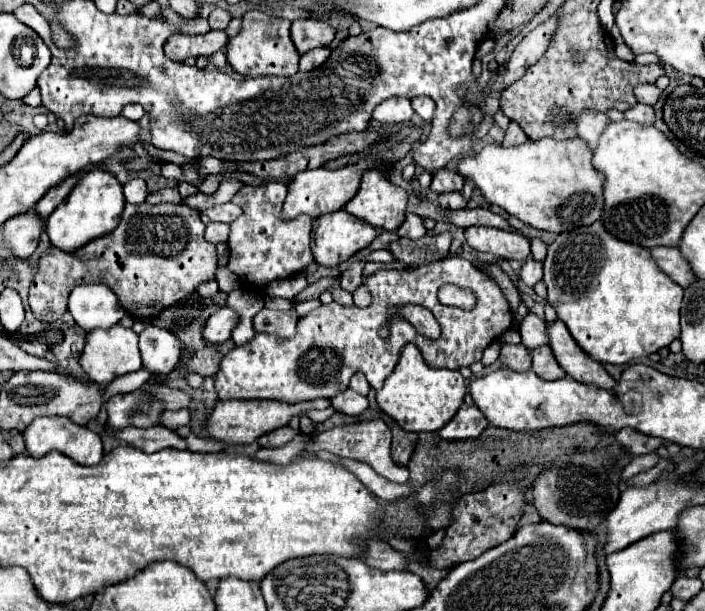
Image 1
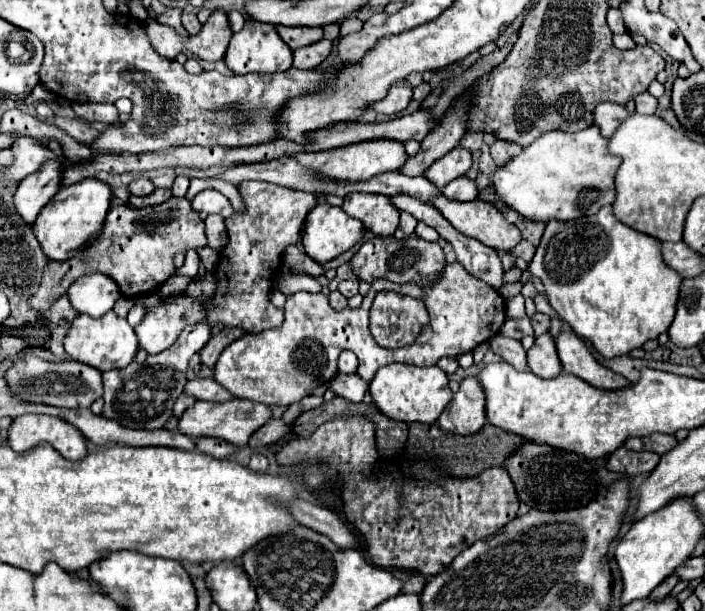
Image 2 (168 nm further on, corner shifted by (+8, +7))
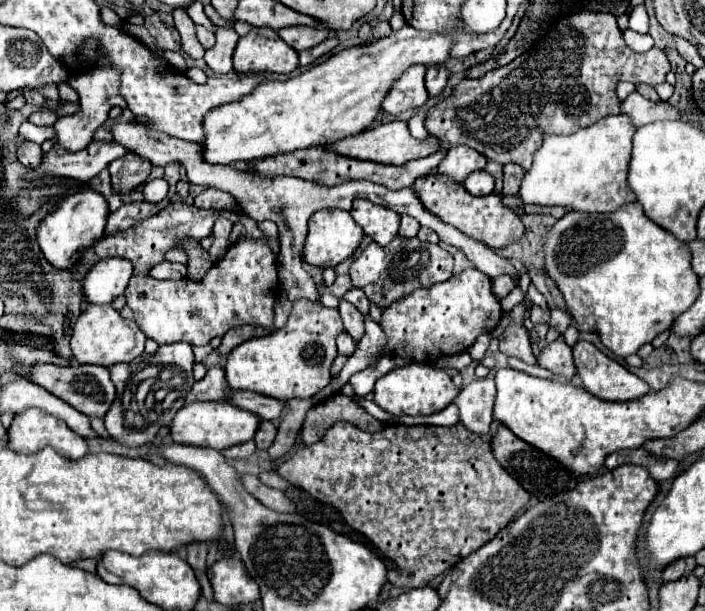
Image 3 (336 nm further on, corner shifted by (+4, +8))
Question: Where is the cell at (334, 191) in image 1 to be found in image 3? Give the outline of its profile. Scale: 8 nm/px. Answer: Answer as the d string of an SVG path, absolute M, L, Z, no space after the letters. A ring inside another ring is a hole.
M389 122L389 124L381 124L373 130L365 130L357 136L351 136L351 138L345 138L341 142L335 142L331 146L327 146L327 150L333 150L341 156L347 156L347 158L355 158L355 160L367 160L367 162L377 162L377 164L393 164L393 166L401 166L409 160L415 160L415 158L425 158L429 154L433 154L437 148L441 146L439 140L435 140L433 136L429 136L429 140L425 142L419 142L415 140L409 130L407 130L407 124L405 122Z

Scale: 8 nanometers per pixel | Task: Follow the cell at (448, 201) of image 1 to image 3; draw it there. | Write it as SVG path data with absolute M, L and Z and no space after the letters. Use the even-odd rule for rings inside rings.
M479 170L479 172L473 172L469 174L465 180L463 180L463 186L469 194L473 196L485 196L485 194L491 194L493 192L493 176L487 174L485 170Z

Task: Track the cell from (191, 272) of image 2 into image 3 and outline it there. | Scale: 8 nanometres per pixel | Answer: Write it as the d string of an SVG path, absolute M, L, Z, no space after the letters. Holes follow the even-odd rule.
M161 262L159 270L151 270L151 276L157 280L183 280L187 276L187 266Z

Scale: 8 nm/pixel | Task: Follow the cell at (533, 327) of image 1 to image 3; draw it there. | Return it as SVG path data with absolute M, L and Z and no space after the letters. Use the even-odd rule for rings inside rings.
M559 308L551 310L551 318L549 318L549 324L547 324L549 328L553 328L553 330L559 332L559 334L563 334L569 324L571 324L571 318L569 318L567 312L563 312L563 310L559 310Z

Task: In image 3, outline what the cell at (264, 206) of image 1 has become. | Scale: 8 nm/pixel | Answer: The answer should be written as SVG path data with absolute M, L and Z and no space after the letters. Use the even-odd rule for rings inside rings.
M241 238L227 254L213 264L203 280L155 280L151 276L131 276L125 290L127 306L135 314L137 326L143 334L159 346L173 342L189 342L205 346L211 338L225 334L229 328L243 324L257 324L273 330L273 304L277 280L277 256L263 238Z

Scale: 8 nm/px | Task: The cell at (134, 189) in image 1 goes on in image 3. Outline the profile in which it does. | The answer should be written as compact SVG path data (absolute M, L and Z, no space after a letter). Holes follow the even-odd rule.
M157 178L157 180L149 180L143 188L143 196L147 202L159 202L167 196L169 192L169 184L163 180L163 178Z

